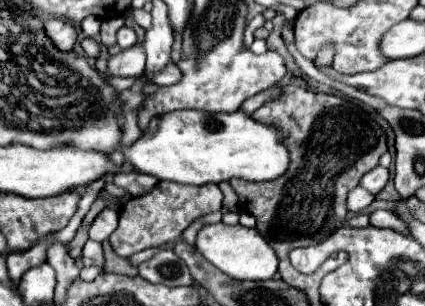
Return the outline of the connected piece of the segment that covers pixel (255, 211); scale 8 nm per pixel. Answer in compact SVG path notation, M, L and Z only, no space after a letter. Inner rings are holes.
M284 86L282 96L264 104L260 110L256 110L252 114L252 118L266 122L266 124L280 126L282 134L286 136L288 148L290 148L290 168L282 178L278 178L274 182L246 182L246 180L232 178L230 184L232 184L234 192L238 194L238 208L256 218L256 228L268 238L270 246L276 250L278 260L280 260L282 280L288 286L302 290L302 272L292 268L290 260L288 260L290 250L294 250L298 246L318 244L328 236L328 232L334 232L336 228L340 228L346 222L346 214L348 214L346 196L352 188L358 186L364 172L378 166L380 156L388 150L386 134L378 126L378 122L364 108L356 106L354 102L332 96L332 94L314 94L300 86Z

